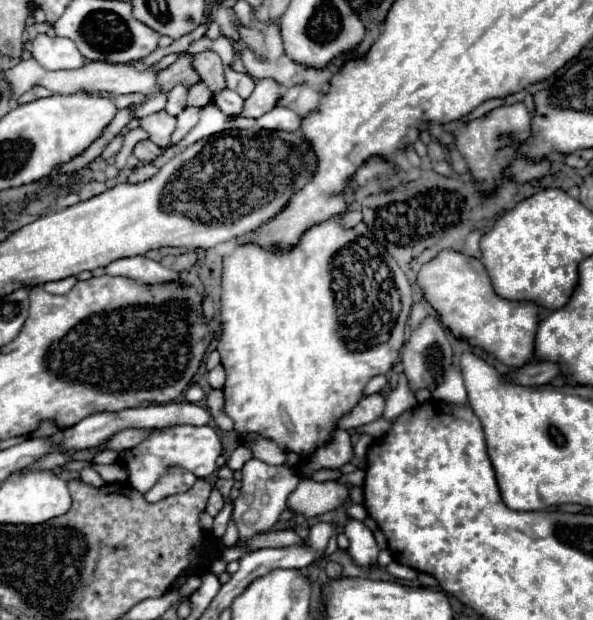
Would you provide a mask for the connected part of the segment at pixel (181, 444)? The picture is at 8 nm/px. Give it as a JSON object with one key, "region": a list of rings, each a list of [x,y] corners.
{"region":[[[174,426],[170,430],[156,430],[144,438],[136,448],[120,454],[120,464],[128,470],[130,486],[146,494],[170,468],[182,468],[192,472],[196,478],[208,478],[216,470],[216,458],[222,454],[222,444],[216,428],[212,426]]]}

